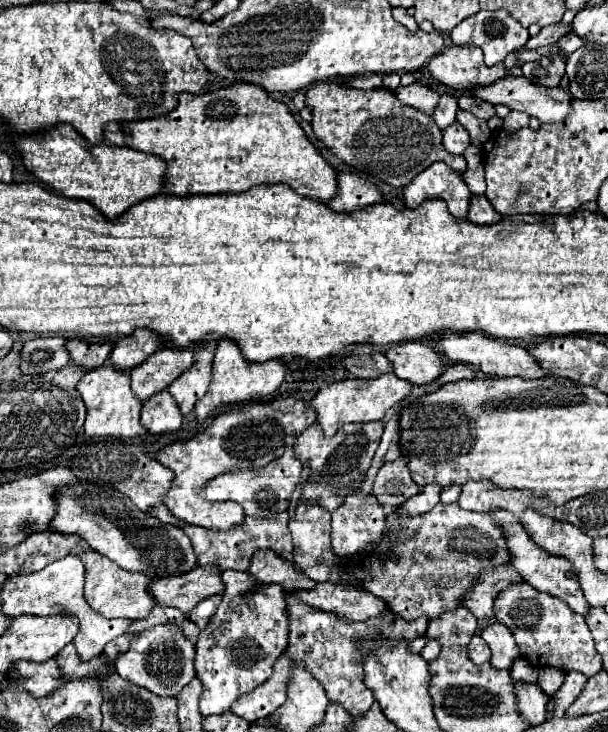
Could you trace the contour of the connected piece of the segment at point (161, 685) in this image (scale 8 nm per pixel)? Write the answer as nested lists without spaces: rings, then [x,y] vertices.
[[[172,622],[150,626],[132,638],[126,652],[118,654],[114,668],[124,680],[146,688],[156,696],[176,696],[196,676],[194,644],[182,634],[182,628]]]

